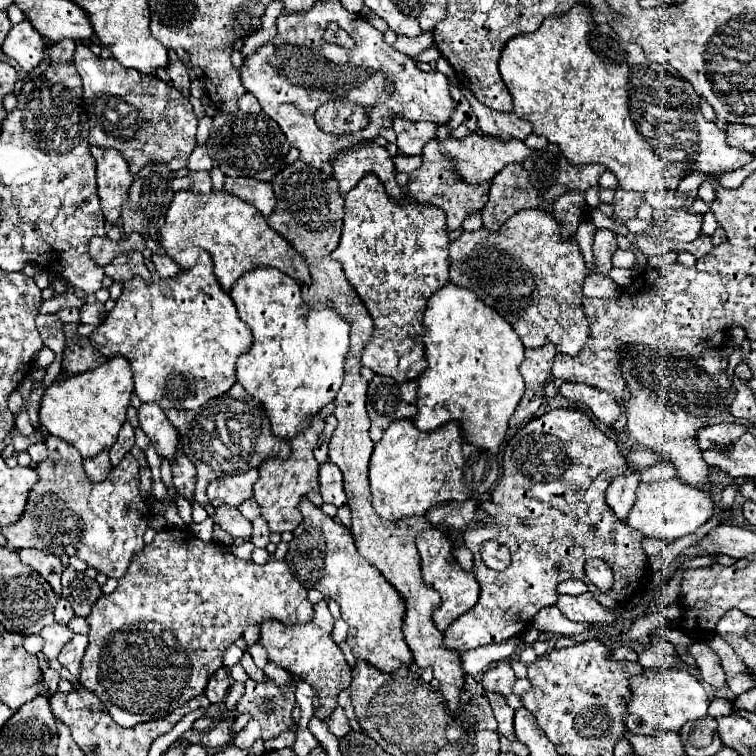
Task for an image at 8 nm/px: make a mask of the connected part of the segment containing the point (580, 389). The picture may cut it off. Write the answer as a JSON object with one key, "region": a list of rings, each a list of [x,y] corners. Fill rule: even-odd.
{"region":[[[562,382],[560,394],[570,400],[586,404],[594,412],[594,416],[608,426],[612,422],[616,422],[616,418],[620,414],[620,404],[616,402],[616,398],[612,394],[608,394],[604,390],[598,390],[598,388],[586,386],[586,384],[576,384],[576,382]]]}

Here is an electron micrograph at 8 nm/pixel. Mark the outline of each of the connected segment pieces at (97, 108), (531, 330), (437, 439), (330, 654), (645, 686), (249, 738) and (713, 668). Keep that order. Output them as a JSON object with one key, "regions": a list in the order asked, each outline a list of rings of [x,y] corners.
{"regions":[[[[76,44],[76,70],[84,86],[84,102],[90,108],[88,142],[100,148],[116,148],[128,162],[130,172],[138,174],[148,162],[166,162],[170,170],[186,166],[196,146],[198,118],[184,94],[156,76],[142,76],[138,70],[124,68],[118,60],[94,56],[86,44]]],[[[520,210],[502,226],[502,232],[498,234],[480,228],[474,232],[462,232],[458,240],[450,242],[450,280],[474,290],[488,306],[496,308],[522,336],[526,348],[538,348],[552,342],[562,354],[578,354],[588,338],[588,322],[580,304],[584,278],[584,256],[576,240],[562,238],[558,234],[556,220],[542,210]]],[[[398,420],[390,424],[382,436],[380,442],[374,444],[372,460],[370,460],[370,492],[372,492],[372,506],[384,520],[398,520],[406,516],[422,516],[432,506],[458,500],[464,502],[468,498],[478,498],[484,492],[490,492],[490,488],[496,484],[500,476],[498,458],[490,454],[488,450],[482,450],[466,440],[464,430],[454,420],[430,430],[422,432],[414,426],[414,420]]],[[[320,600],[314,606],[314,616],[308,624],[282,624],[278,620],[266,620],[260,632],[260,642],[268,650],[268,660],[276,662],[290,674],[300,676],[314,690],[318,690],[320,708],[316,710],[314,716],[320,720],[326,720],[330,716],[330,712],[338,704],[338,694],[346,690],[352,680],[350,666],[346,664],[342,650],[332,640],[332,626],[334,626],[334,618],[326,606],[326,600]]],[[[652,668],[644,670],[642,676],[634,676],[630,680],[632,688],[632,700],[628,704],[628,712],[624,716],[624,724],[628,732],[634,734],[660,734],[660,732],[680,732],[686,722],[696,722],[706,718],[706,710],[710,704],[710,698],[698,682],[696,676],[692,676],[686,670],[678,668]]],[[[250,719],[246,728],[242,728],[238,734],[234,734],[232,744],[240,749],[248,749],[260,738],[260,725],[258,721]]],[[[706,642],[692,644],[688,648],[688,654],[694,656],[698,672],[700,672],[700,676],[702,676],[704,682],[708,682],[716,690],[720,690],[720,688],[726,686],[726,678],[724,678],[722,666],[720,666],[720,658],[710,650],[710,646]]]]}

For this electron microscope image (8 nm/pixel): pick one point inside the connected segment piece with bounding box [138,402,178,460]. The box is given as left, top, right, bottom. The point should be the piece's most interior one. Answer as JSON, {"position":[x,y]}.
{"position":[152,420]}

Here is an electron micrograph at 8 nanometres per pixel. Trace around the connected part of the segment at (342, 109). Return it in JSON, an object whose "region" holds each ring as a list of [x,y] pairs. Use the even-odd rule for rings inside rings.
{"region":[[[326,102],[316,110],[314,118],[320,130],[332,134],[356,132],[368,122],[364,110],[350,102]]]}

